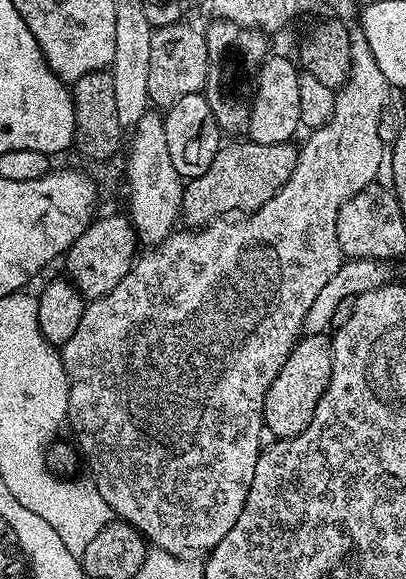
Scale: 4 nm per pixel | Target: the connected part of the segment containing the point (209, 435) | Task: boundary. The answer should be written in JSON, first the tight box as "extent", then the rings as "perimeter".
{"extent":[60,27,390,557],"perimeter":[[[360,27],[349,28],[349,41],[351,70],[345,79],[345,85],[336,89],[335,110],[323,127],[312,129],[313,152],[300,153],[287,186],[283,186],[283,190],[279,190],[279,194],[275,194],[271,202],[240,218],[222,218],[196,230],[170,232],[164,242],[146,251],[149,253],[146,256],[144,253],[134,263],[127,278],[123,278],[123,282],[119,282],[119,286],[115,286],[111,294],[86,303],[85,313],[83,318],[79,318],[79,327],[75,329],[75,334],[71,334],[71,338],[67,338],[67,342],[60,345],[61,360],[65,364],[66,374],[69,375],[67,424],[73,427],[72,439],[83,457],[83,464],[89,467],[89,472],[93,475],[89,475],[91,482],[97,487],[99,494],[103,494],[103,502],[111,506],[116,519],[137,528],[153,548],[172,556],[204,557],[212,552],[219,542],[223,542],[223,534],[227,534],[227,530],[231,530],[231,526],[239,522],[239,514],[243,514],[243,506],[251,490],[251,478],[255,478],[257,459],[263,451],[261,432],[263,436],[265,395],[275,382],[279,370],[283,370],[283,362],[287,362],[291,350],[302,335],[307,310],[318,297],[319,290],[327,286],[328,280],[335,275],[335,270],[339,270],[343,262],[337,233],[341,204],[376,181],[379,162],[387,154],[386,141],[385,144],[381,141],[381,115],[384,114],[385,103],[389,100],[390,84],[379,70],[379,64]]]}

